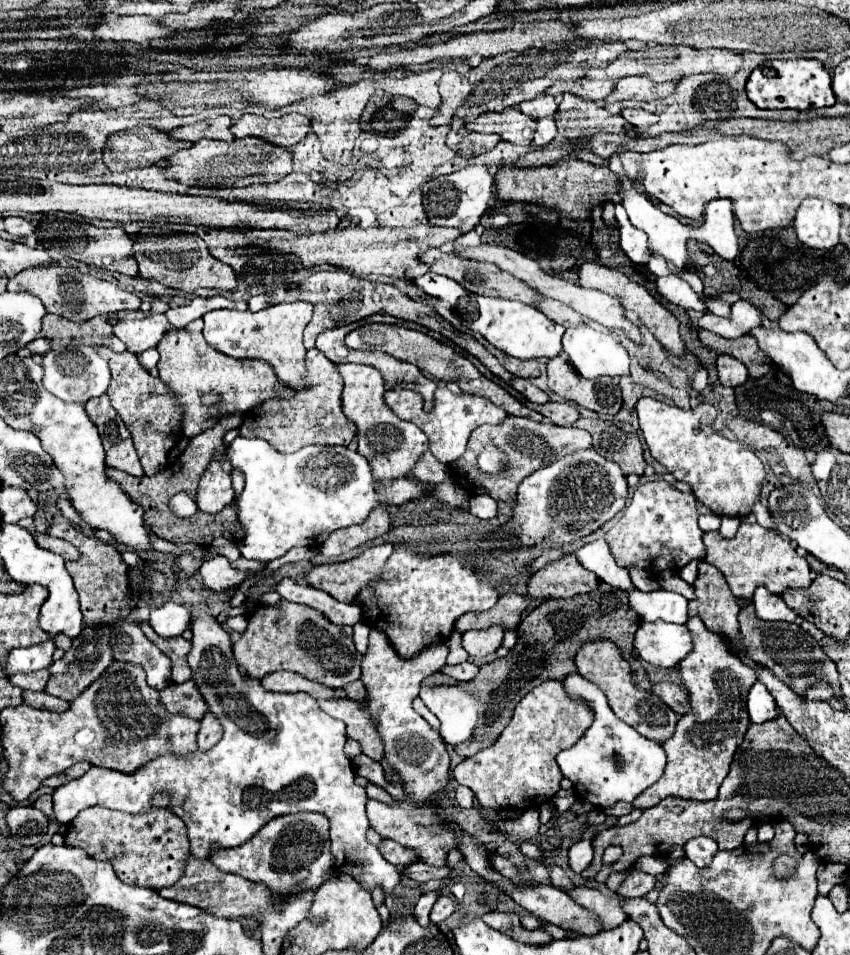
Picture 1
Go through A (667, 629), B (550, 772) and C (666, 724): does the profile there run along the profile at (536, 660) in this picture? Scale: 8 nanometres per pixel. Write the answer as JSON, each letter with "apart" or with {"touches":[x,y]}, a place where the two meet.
{"A":{"touches":[634,635]},"B":{"touches":[511,716]},"C":{"touches":[621,657]}}

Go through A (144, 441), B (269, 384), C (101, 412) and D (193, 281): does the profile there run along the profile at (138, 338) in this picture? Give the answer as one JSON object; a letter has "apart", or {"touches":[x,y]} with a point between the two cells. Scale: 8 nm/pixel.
{"A":{"touches":[133,353]},"B":{"touches":[163,337]},"C":"apart","D":"apart"}

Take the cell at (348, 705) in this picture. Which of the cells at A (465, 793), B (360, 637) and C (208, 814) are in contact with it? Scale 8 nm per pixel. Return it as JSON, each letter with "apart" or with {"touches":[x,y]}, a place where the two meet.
{"A":"apart","B":"apart","C":{"touches":[333,717]}}

